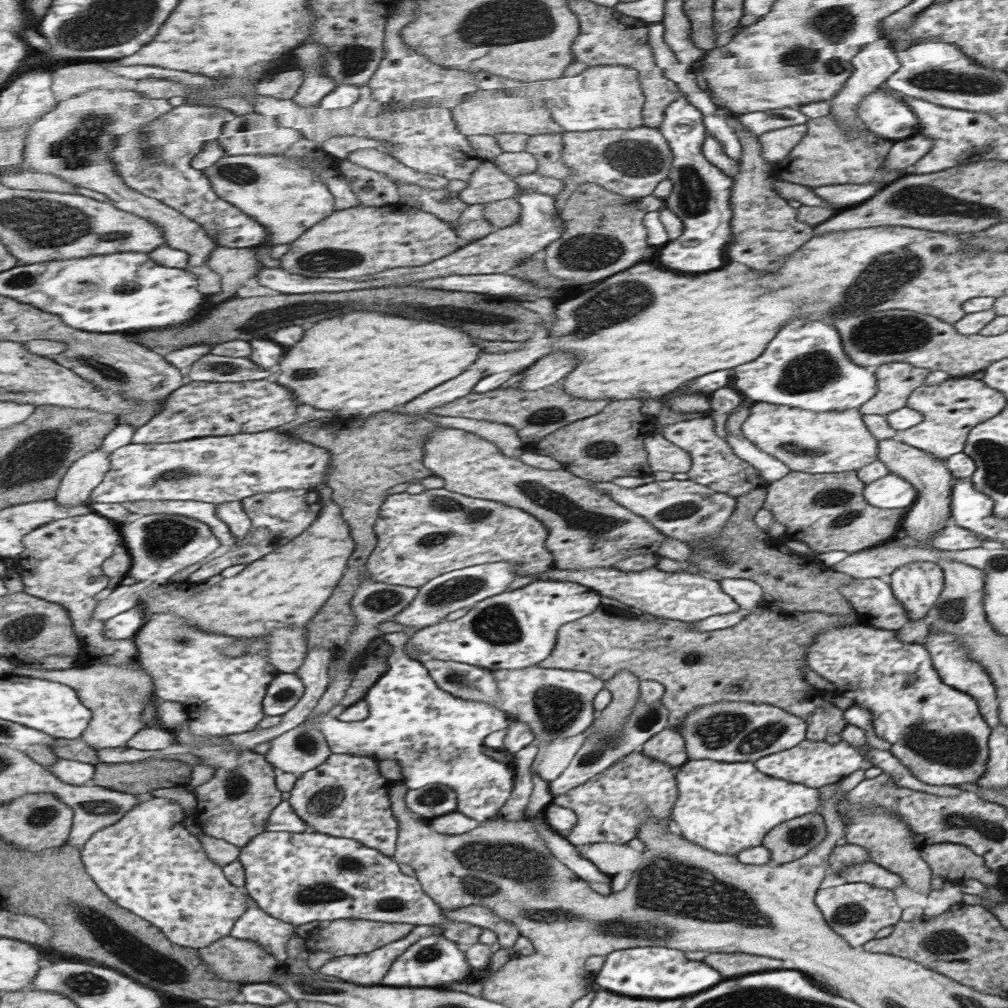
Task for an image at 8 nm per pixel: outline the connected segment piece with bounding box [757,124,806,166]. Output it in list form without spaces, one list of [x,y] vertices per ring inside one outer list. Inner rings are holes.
[[[805,124],[769,130],[761,134],[757,139],[761,157],[765,162],[773,164],[787,159],[787,154],[795,147],[804,135],[806,135]]]

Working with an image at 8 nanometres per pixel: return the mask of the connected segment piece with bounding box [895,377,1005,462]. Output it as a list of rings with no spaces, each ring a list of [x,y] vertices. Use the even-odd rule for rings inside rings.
[[[949,377],[937,385],[919,385],[909,394],[904,407],[920,412],[922,421],[897,431],[895,438],[912,447],[923,449],[944,462],[948,456],[962,451],[966,436],[974,426],[1004,409],[1005,398],[1001,392],[988,387],[981,379]]]

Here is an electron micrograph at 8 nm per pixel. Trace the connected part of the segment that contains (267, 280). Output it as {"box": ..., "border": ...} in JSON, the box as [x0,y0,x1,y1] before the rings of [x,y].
{"box":[256,266,347,294],"border":[[[259,266],[256,281],[281,294],[311,294],[316,292],[347,292],[345,279],[307,278],[283,268]]]}

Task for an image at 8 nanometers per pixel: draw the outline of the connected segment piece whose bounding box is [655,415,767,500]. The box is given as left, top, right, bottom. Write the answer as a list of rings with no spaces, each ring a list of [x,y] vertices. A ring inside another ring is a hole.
[[[708,415],[655,427],[655,434],[661,435],[665,440],[689,454],[690,467],[686,474],[689,480],[697,484],[734,497],[735,500],[739,495],[745,494],[751,489],[766,486],[767,482],[764,482],[758,472],[748,462],[737,458],[726,441],[714,434],[713,423],[712,418]]]

